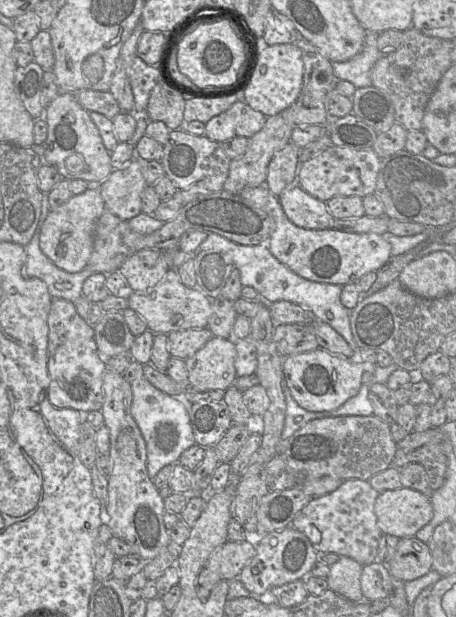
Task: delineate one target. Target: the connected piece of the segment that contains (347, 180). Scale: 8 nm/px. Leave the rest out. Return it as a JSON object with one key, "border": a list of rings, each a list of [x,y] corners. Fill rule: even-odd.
{"border":[[[332,145],[313,158],[299,163],[296,184],[311,196],[325,203],[336,196],[363,198],[374,193],[380,160],[373,148],[353,150]]]}

